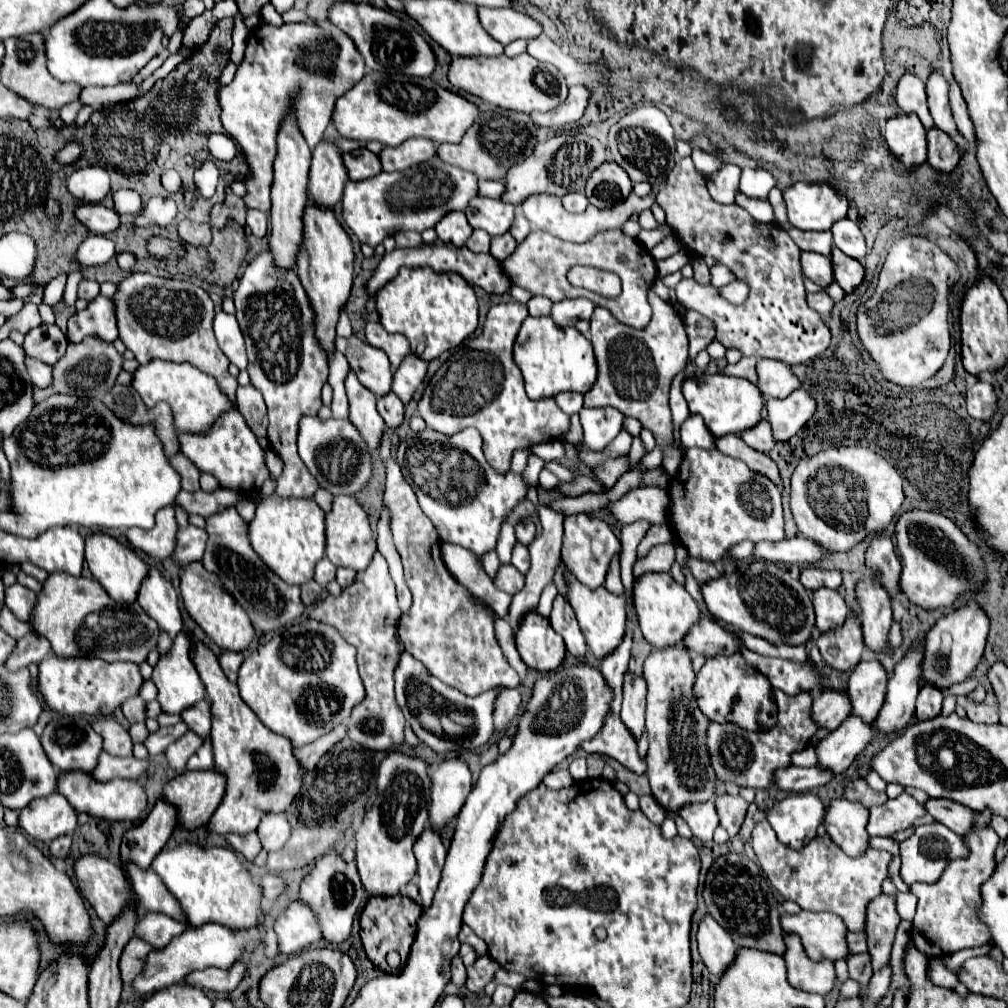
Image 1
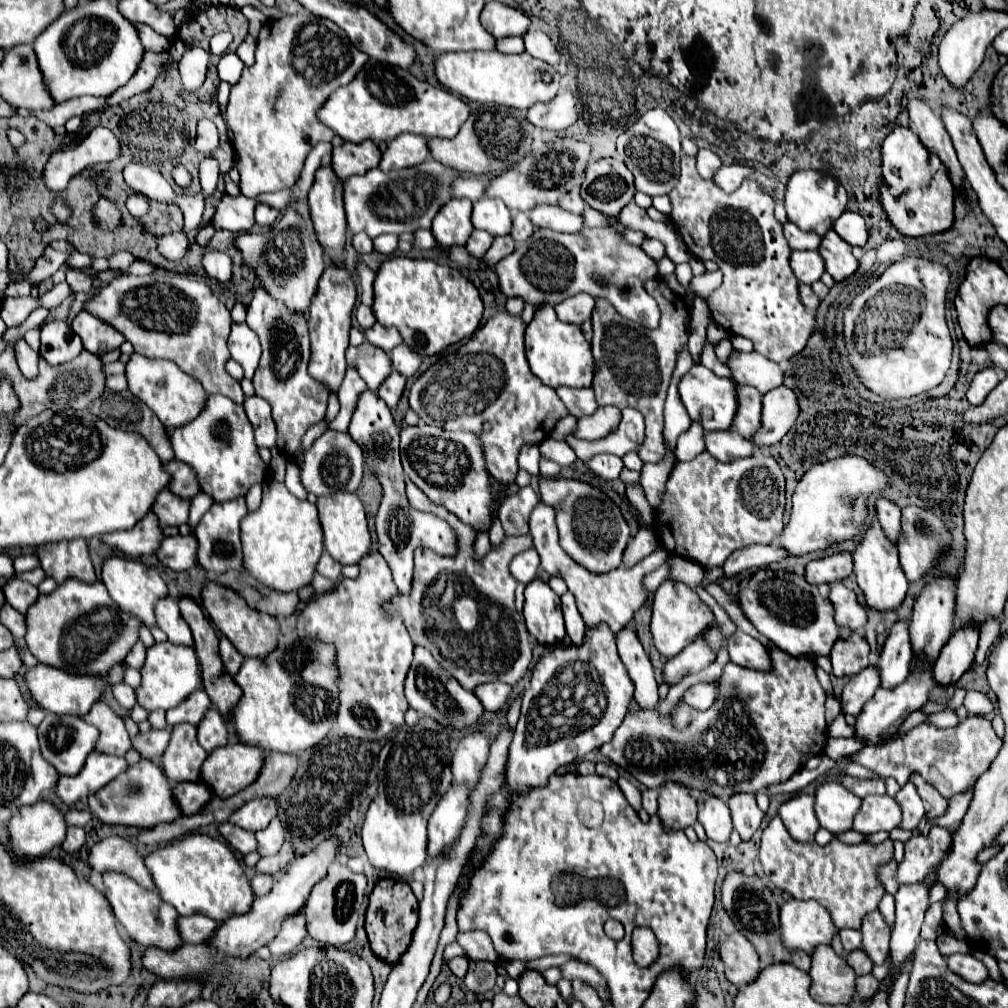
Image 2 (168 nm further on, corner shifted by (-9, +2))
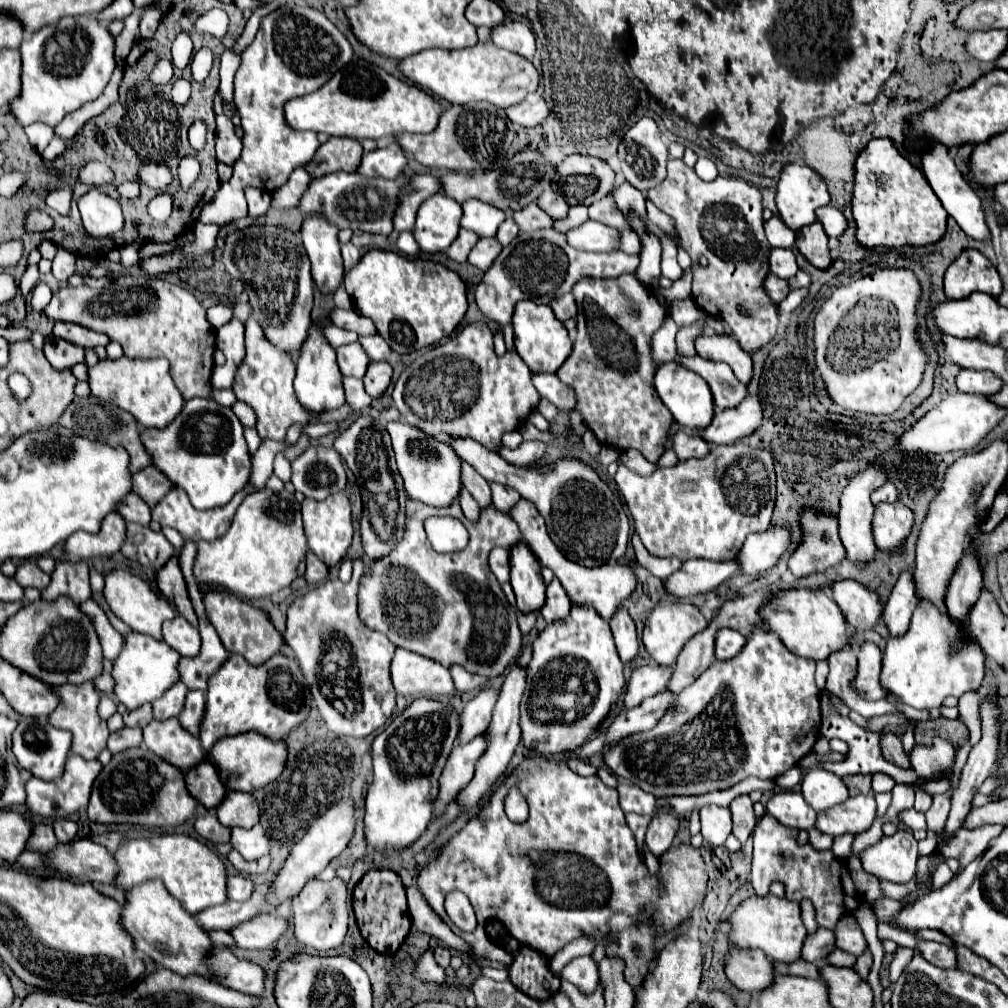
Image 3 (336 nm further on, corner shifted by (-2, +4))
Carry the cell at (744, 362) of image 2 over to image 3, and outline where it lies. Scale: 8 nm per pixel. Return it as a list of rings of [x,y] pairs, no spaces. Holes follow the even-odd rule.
[[[698,336],[694,340],[694,346],[702,358],[712,358],[716,362],[726,362],[734,376],[748,384],[752,378],[752,358],[748,352],[740,348],[740,344],[732,336]]]

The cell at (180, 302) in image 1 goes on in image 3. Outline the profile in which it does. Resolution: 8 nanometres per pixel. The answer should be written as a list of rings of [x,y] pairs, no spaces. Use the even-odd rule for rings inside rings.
[[[124,276],[114,280],[110,286],[94,290],[88,286],[60,286],[60,290],[52,296],[50,304],[44,308],[44,314],[54,322],[74,322],[80,326],[86,326],[94,332],[106,334],[110,340],[120,342],[124,348],[124,354],[132,360],[136,358],[158,358],[164,356],[170,360],[170,376],[176,384],[176,388],[182,392],[184,400],[188,398],[208,398],[212,392],[210,376],[212,376],[212,354],[216,348],[216,334],[210,322],[206,320],[206,310],[202,304],[194,298],[194,294],[182,286],[170,284],[164,278],[144,278],[140,276]]]

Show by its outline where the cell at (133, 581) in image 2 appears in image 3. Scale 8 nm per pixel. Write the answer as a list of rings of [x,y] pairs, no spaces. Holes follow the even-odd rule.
[[[114,570],[106,576],[106,588],[104,588],[104,596],[112,608],[112,612],[124,622],[128,624],[132,630],[140,632],[140,634],[148,634],[156,640],[162,640],[162,624],[166,620],[174,620],[176,612],[170,606],[170,602],[156,594],[150,584],[146,584],[144,580],[136,578],[134,574],[126,572],[126,570]]]

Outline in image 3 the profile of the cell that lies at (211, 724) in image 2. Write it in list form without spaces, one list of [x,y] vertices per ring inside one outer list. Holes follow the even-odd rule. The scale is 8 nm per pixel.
[[[190,690],[186,694],[186,702],[178,720],[194,736],[196,736],[196,726],[200,724],[200,714],[204,714],[204,694],[200,690]]]

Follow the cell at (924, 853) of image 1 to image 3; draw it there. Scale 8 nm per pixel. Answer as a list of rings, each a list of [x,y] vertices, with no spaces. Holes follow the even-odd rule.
[[[898,830],[892,836],[882,836],[880,842],[864,848],[860,854],[862,868],[868,874],[898,884],[910,882],[914,876],[916,858],[918,842],[908,830]]]

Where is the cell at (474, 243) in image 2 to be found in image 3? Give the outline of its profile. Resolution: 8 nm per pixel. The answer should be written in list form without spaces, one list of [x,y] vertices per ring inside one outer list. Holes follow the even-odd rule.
[[[460,228],[458,238],[448,246],[446,256],[448,256],[450,260],[454,260],[454,262],[466,262],[468,254],[470,254],[470,250],[472,250],[472,246],[474,246],[476,242],[478,242],[478,236],[476,236],[476,234]]]

